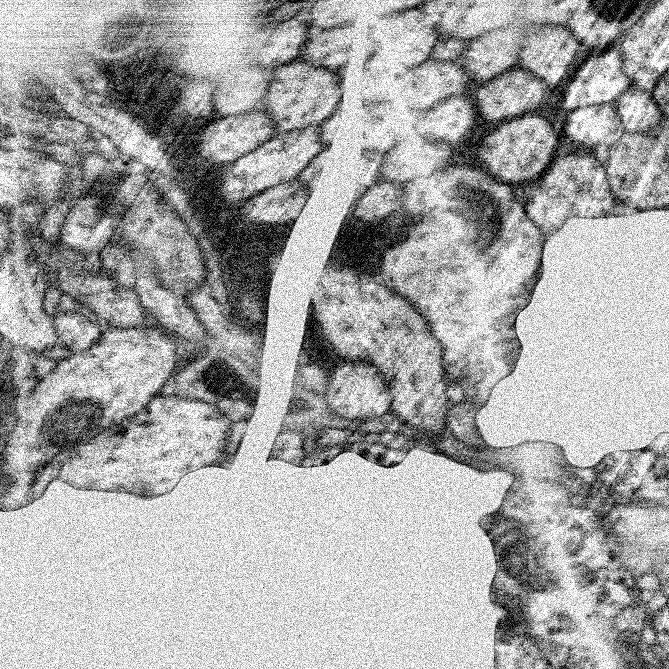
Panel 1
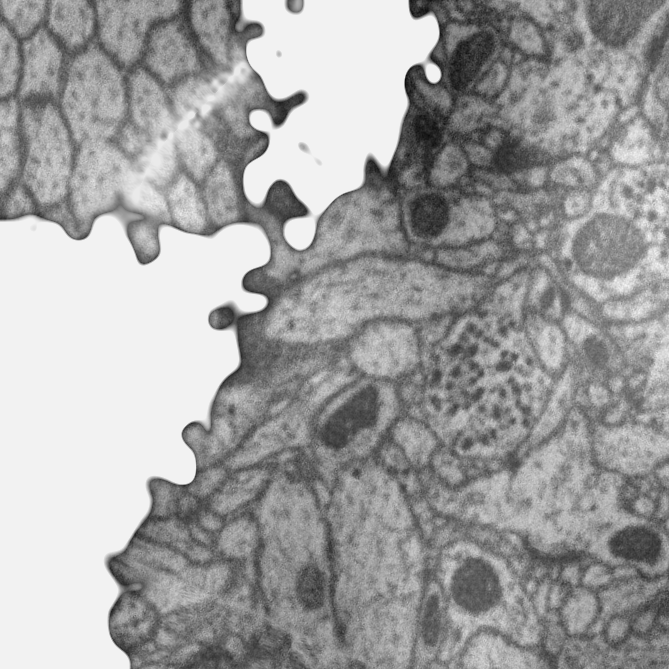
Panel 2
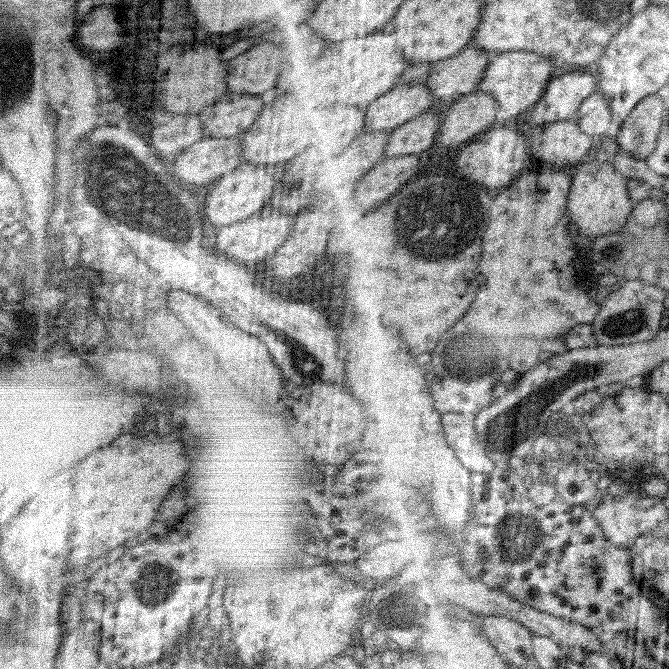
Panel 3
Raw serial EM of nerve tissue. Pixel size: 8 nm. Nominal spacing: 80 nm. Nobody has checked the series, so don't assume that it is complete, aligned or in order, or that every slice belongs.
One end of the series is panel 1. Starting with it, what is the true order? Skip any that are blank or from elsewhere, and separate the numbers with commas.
1, 2, 3

